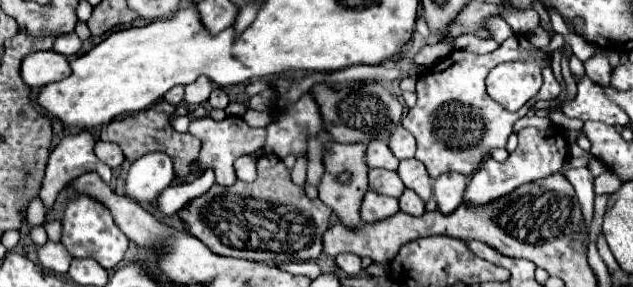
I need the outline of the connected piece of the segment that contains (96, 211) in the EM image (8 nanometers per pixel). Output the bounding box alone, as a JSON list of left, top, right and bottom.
[61,195,129,271]

